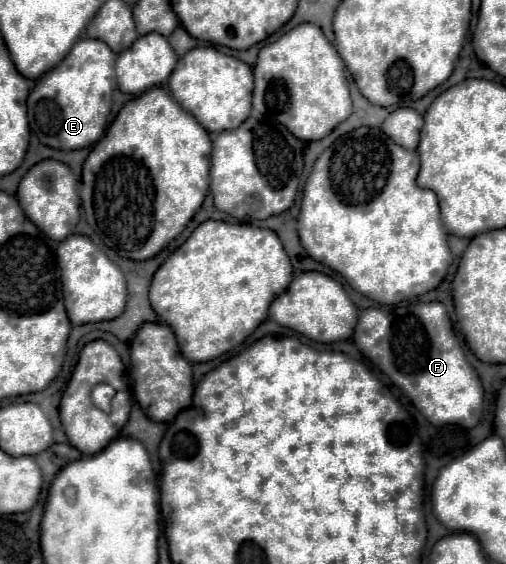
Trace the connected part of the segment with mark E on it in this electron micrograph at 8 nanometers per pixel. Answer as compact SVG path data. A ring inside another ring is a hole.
M80 39L66 59L50 69L32 89L28 97L28 117L32 133L54 149L92 147L106 129L114 93L116 55L98 39Z

